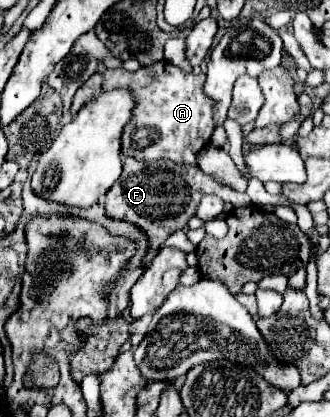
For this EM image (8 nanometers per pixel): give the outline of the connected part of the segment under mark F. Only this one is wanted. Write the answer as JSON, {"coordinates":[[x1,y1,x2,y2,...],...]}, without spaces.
{"coordinates":[[125,158,121,178,109,188,105,196,105,208,113,218,131,220,139,228,143,228,151,240,151,252,145,260,145,264,151,262,151,258,157,254,159,244,167,240,177,230,183,230,189,222,189,218,195,214,201,198,205,194,215,192,215,196,223,198,225,202,231,202,237,206,249,206,251,200,247,194,235,192,229,186,217,184,211,176,203,174,197,166,189,164,175,164,175,162,139,162,135,158]]}

